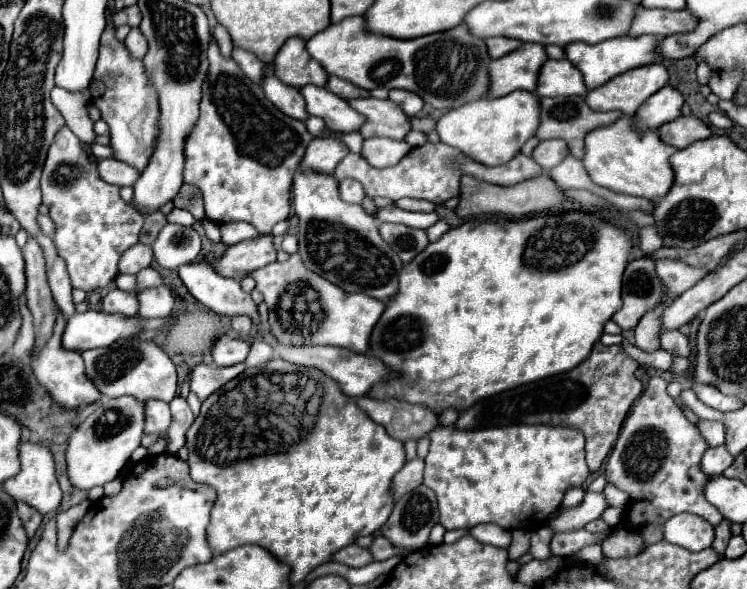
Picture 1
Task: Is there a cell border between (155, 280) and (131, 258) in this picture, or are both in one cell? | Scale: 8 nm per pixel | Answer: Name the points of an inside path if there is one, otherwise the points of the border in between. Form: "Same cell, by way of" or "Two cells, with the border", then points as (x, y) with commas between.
Two cells, with the border (136, 276), (142, 269), (154, 265)

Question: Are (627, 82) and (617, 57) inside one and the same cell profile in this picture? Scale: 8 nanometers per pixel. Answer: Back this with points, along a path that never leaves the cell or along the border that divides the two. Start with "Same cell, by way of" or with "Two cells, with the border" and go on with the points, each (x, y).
Two cells, with the border (587, 90), (597, 89), (604, 85), (604, 83), (616, 78), (616, 75), (621, 75), (630, 69), (654, 64), (659, 61)

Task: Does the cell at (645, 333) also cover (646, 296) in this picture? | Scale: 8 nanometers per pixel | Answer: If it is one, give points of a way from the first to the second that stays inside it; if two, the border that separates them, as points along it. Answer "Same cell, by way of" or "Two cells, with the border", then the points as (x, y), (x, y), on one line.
Two cells, with the border (633, 332), (635, 330), (635, 326), (638, 325), (640, 319), (644, 317), (646, 313), (649, 313), (654, 309), (660, 308), (660, 305), (667, 303)

